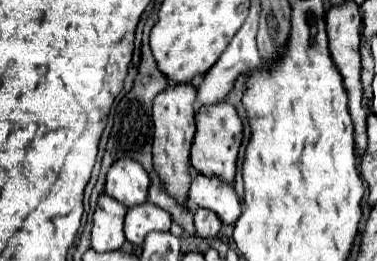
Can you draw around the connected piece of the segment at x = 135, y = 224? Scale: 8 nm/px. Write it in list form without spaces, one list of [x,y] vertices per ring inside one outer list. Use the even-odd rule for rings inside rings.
[[[141,203],[127,209],[125,215],[125,239],[133,245],[141,245],[145,235],[151,231],[169,231],[171,217],[153,203]]]

